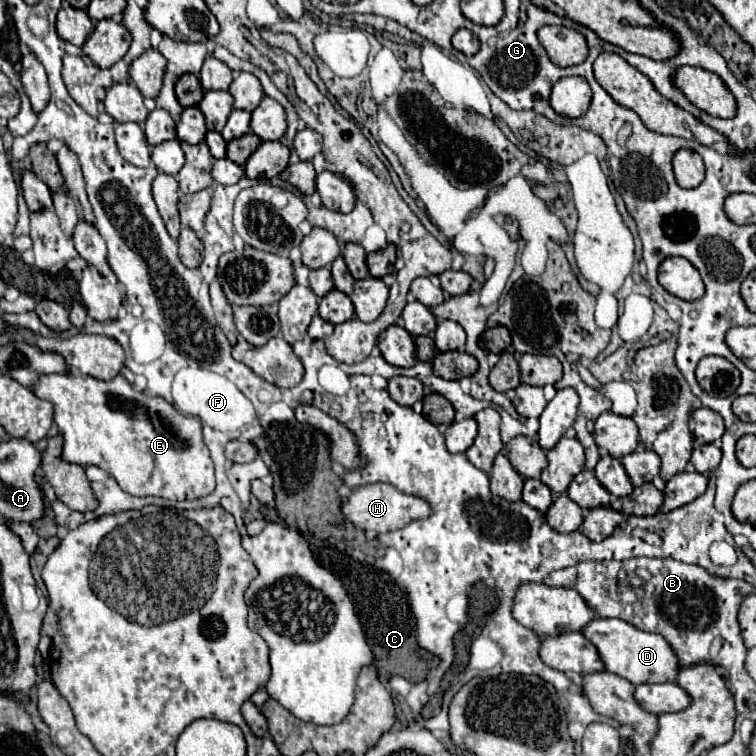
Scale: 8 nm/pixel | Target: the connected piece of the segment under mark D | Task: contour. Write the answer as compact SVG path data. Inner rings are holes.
M597 618L589 622L583 630L587 640L591 640L603 662L605 668L613 674L619 674L621 678L627 678L631 684L645 684L645 682L675 682L677 674L681 670L679 658L675 658L675 652L671 646L667 646L667 640L661 634L643 632L629 622L615 620L615 618Z

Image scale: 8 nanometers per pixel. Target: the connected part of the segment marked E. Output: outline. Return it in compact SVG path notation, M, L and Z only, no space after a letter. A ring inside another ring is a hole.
M45 374L35 384L33 392L51 402L55 410L55 424L65 438L63 460L81 466L99 466L111 474L121 488L133 496L161 496L169 500L191 500L211 494L215 490L213 462L209 448L203 442L199 418L181 414L173 404L149 392L139 392L123 376L113 380L97 380L83 374Z

